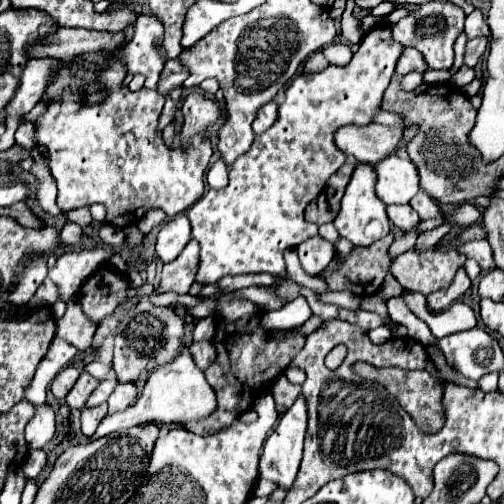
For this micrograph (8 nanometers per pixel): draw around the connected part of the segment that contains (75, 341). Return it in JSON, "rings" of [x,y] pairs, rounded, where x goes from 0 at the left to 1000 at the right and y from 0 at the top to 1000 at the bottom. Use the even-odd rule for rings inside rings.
{"rings":[[[137,595],[129,627],[113,635],[113,667],[133,671],[133,679],[153,687],[153,694],[173,694],[181,687],[188,655],[192,647],[185,647],[185,639],[177,639],[177,631],[161,623],[161,607],[153,607],[153,595]]]}

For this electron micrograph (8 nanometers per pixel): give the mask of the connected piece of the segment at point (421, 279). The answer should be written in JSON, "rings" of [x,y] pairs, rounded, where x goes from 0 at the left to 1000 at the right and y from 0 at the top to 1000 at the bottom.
{"rings":[[[938,444],[931,452],[923,452],[899,480],[879,484],[879,488],[859,488],[847,496],[831,496],[831,492],[815,492],[804,504],[792,504],[788,512],[780,512],[772,540],[788,552],[788,560],[800,567],[800,575],[815,575],[815,579],[835,579],[835,583],[855,583],[863,575],[887,571],[903,548],[903,540],[919,528],[923,508],[907,504],[907,488],[915,488],[915,480],[935,480],[935,476],[954,476],[962,472],[962,452],[954,444]]]}

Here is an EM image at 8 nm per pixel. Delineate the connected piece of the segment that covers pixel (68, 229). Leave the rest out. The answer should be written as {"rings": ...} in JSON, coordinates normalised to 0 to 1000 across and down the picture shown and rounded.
{"rings":[[[129,437],[125,452],[121,452],[121,476],[125,476],[125,484],[153,484],[161,476],[161,448]]]}

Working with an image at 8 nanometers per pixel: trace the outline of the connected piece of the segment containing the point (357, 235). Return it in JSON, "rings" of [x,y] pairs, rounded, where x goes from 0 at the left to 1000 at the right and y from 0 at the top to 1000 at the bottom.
{"rings":[[[708,325],[696,361],[688,365],[685,389],[677,397],[677,417],[661,437],[677,472],[692,476],[704,492],[736,488],[740,480],[764,472],[772,464],[772,433],[764,421],[764,405],[744,389],[744,341],[732,325]]]}

